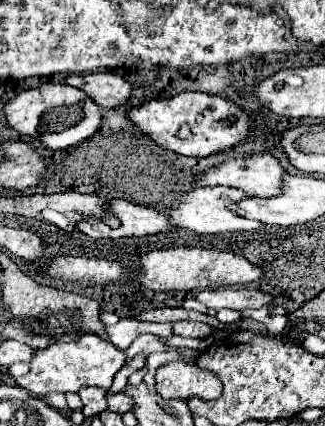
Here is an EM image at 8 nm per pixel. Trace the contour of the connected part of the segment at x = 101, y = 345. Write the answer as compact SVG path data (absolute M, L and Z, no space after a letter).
M85 333L77 341L51 343L45 349L37 349L31 359L31 371L25 377L17 377L17 385L27 389L35 397L45 397L49 393L77 393L81 387L101 387L109 391L115 373L127 363L127 355L113 347L109 341L97 337L95 333Z

